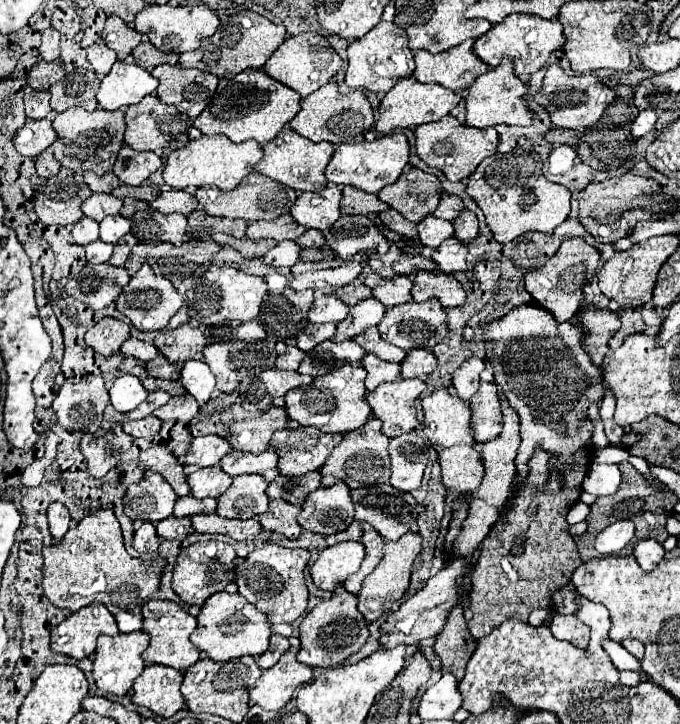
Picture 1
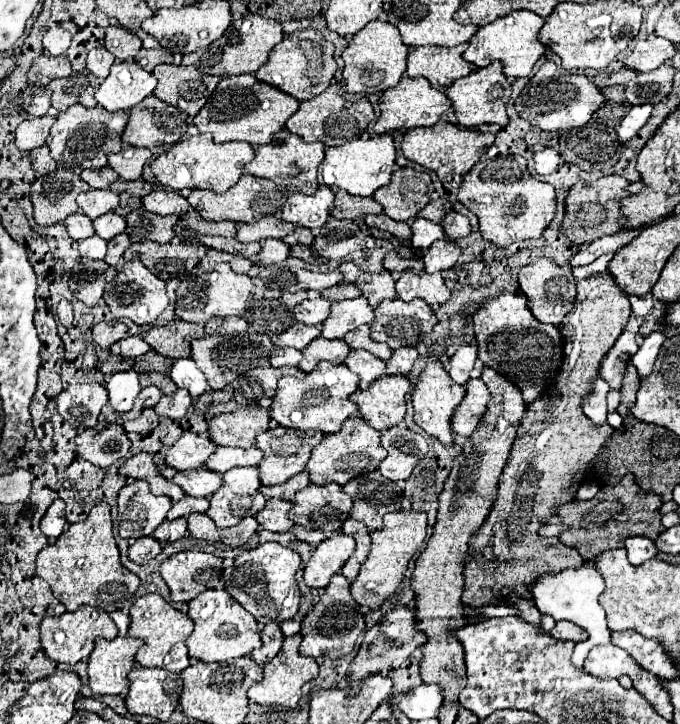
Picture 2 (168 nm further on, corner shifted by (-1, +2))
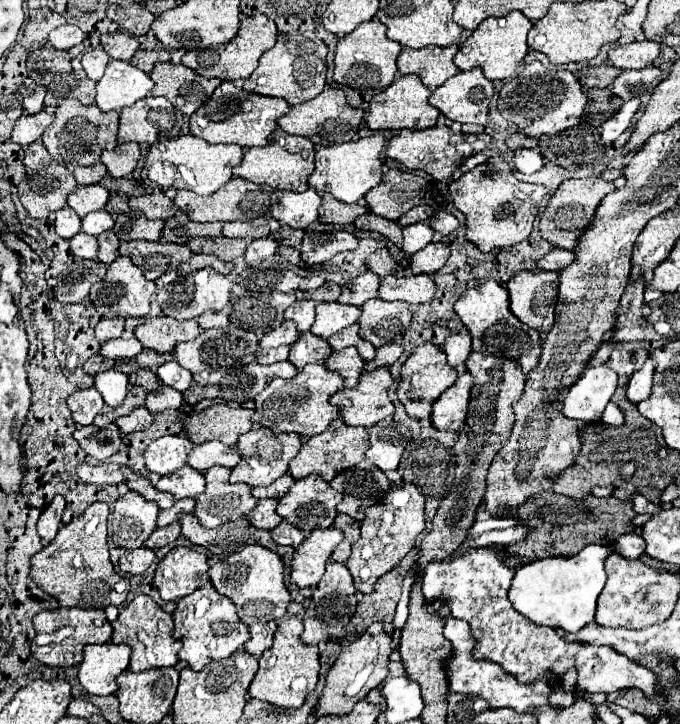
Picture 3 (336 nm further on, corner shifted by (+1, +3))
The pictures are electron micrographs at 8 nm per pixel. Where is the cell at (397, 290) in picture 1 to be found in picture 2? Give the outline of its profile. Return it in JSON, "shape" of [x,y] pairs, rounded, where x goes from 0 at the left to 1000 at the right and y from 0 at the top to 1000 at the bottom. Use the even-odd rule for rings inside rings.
{"shape":[[[559,374],[559,377],[532,377],[526,383],[524,396],[547,424],[556,424],[562,413],[582,413],[579,391],[582,388],[574,374]]]}

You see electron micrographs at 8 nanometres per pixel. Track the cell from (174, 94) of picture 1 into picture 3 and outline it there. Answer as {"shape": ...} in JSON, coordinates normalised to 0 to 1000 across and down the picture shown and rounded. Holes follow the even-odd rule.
{"shape":[[[232,86],[224,97],[224,133],[247,135],[271,160],[285,157],[326,113],[321,108],[297,108],[271,88]]]}

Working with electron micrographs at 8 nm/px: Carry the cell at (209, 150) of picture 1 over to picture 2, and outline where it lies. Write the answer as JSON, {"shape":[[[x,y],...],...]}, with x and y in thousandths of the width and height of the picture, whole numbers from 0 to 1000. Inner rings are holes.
{"shape":[[[288,186],[253,200],[244,211],[221,225],[221,233],[241,258],[250,258],[256,264],[309,261],[315,267],[329,267],[335,258],[350,253],[359,239],[359,228],[371,220],[374,206],[368,198],[315,198],[312,186]]]}

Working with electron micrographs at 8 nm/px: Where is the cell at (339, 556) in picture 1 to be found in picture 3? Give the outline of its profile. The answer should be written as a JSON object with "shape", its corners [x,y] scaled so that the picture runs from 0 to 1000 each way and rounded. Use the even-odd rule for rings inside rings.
{"shape":[[[494,729],[462,732],[438,757],[429,771],[426,801],[438,812],[465,809],[476,796],[476,782],[482,779],[491,757],[503,749],[506,735]]]}

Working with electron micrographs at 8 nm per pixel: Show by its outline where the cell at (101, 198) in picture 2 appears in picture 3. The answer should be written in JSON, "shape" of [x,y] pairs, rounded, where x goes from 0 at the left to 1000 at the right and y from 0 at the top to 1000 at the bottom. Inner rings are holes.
{"shape":[[[132,254],[132,257],[118,257],[112,265],[100,271],[100,285],[112,290],[118,301],[138,290],[150,290],[162,276],[162,265],[147,257],[147,254]]]}

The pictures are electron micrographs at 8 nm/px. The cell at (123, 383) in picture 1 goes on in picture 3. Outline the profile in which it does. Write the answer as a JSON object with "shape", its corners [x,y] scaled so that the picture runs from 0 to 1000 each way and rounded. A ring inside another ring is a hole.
{"shape":[[[159,511],[159,514],[147,514],[138,519],[138,536],[150,544],[153,555],[165,564],[174,564],[185,544],[188,544],[188,519],[174,514],[174,511]]]}

